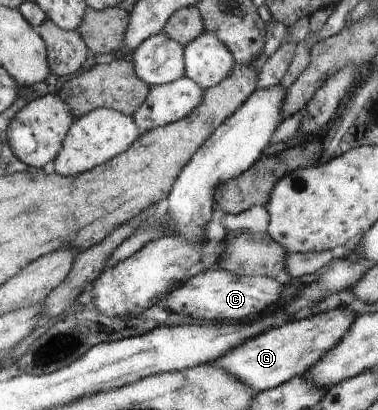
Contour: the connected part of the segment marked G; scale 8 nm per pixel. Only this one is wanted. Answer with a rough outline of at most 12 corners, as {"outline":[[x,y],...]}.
{"outline":[[358,315],[291,320],[214,362],[255,392],[308,373]]}

